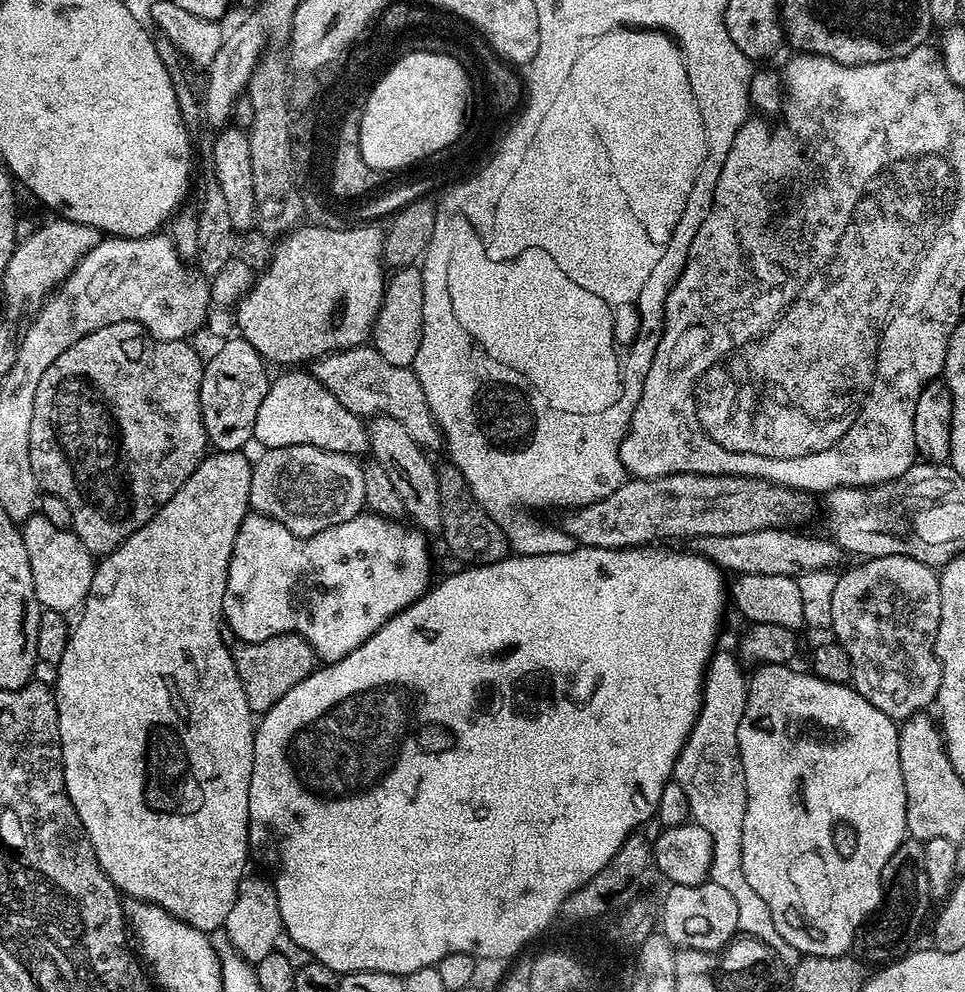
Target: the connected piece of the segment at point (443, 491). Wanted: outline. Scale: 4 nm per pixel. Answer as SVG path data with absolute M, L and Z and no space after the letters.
M445 462L444 465L441 463L436 469L436 477L438 478L438 498L442 502L439 535L444 536L445 546L461 560L459 563L464 566L475 566L505 560L510 555L506 534L490 514L481 510L462 470L458 470L451 462Z

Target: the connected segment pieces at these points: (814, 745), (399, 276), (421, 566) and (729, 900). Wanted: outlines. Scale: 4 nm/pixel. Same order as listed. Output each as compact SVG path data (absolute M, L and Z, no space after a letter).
M761 664L753 672L756 673L753 676L751 673L748 680L746 710L742 714L742 722L738 722L738 750L742 758L742 770L746 778L746 794L748 795L746 818L742 822L742 870L746 873L746 882L750 882L750 887L761 896L762 902L766 902L766 906L770 906L770 918L774 918L774 926L778 926L778 934L782 934L782 938L786 938L786 942L790 942L790 946L794 946L794 950L798 950L804 956L847 956L853 951L854 945L858 940L858 933L865 927L866 921L881 907L884 898L882 874L886 870L886 862L890 862L894 850L898 850L900 843L908 836L908 827L906 826L906 786L902 782L902 765L898 762L898 734L900 729L893 721L888 719L886 714L882 714L882 710L878 710L878 706L866 702L866 698L862 698L862 694L858 694L855 688L848 684L826 682L822 678L813 676L811 671L808 670L795 672L792 666L788 664Z
M419 267L395 269L387 277L384 285L382 306L372 327L371 347L375 348L386 362L394 366L412 368L419 354L418 346L422 342L422 322L424 321L424 274Z
M365 510L348 522L338 522L338 526L330 526L313 536L295 536L271 516L250 514L242 522L234 542L222 618L234 630L237 641L245 644L295 632L310 642L317 661L346 658L387 620L409 608L433 583L429 537L415 526L400 523L404 522Z
M705 882L698 886L671 885L669 892L662 898L662 907L659 909L658 920L663 926L662 934L668 943L677 949L689 948L703 952L718 952L726 945L737 939L740 927L738 926L738 906L734 898L723 886Z

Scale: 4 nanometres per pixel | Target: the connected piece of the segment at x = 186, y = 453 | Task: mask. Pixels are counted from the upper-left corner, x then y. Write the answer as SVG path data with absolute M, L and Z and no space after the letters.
M114 322L114 326L102 326L102 330L94 330L86 334L86 338L78 338L74 346L62 350L50 366L46 366L46 374L42 374L42 382L38 382L38 394L34 394L34 414L30 417L30 466L34 470L34 478L37 485L47 495L62 498L66 506L70 506L70 518L72 519L71 531L86 546L93 557L103 558L130 534L142 530L174 494L178 494L180 487L194 474L209 451L208 435L202 418L202 406L200 405L200 383L204 377L205 361L188 345L187 339L183 340L156 340L138 322Z

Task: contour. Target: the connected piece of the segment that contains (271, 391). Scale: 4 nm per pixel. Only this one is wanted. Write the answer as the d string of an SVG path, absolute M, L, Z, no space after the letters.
M284 370L280 377L273 379L266 390L266 398L262 398L262 406L258 406L258 418L254 418L254 434L252 440L260 443L261 449L281 448L282 446L298 446L299 444L309 444L318 446L322 450L331 452L341 452L347 456L357 458L363 457L369 451L368 430L365 421L359 416L355 416L322 382L318 382L316 377L308 370Z

